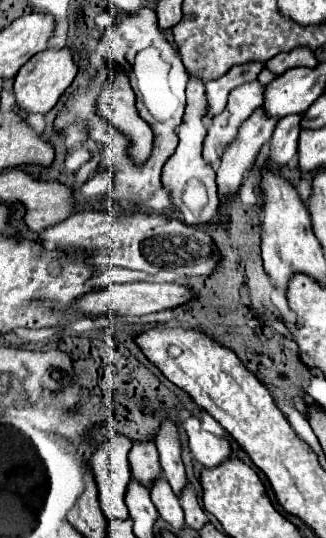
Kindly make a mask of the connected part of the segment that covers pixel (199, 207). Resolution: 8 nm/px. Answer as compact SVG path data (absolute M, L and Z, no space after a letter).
M191 76L189 84L187 84L185 122L179 128L179 146L163 168L163 184L171 190L175 212L185 224L191 224L191 226L201 226L207 220L211 220L217 214L217 206L219 206L215 172L203 160L203 140L205 140L205 134L207 134L207 126L203 122L205 116L207 116L205 84L199 76Z

